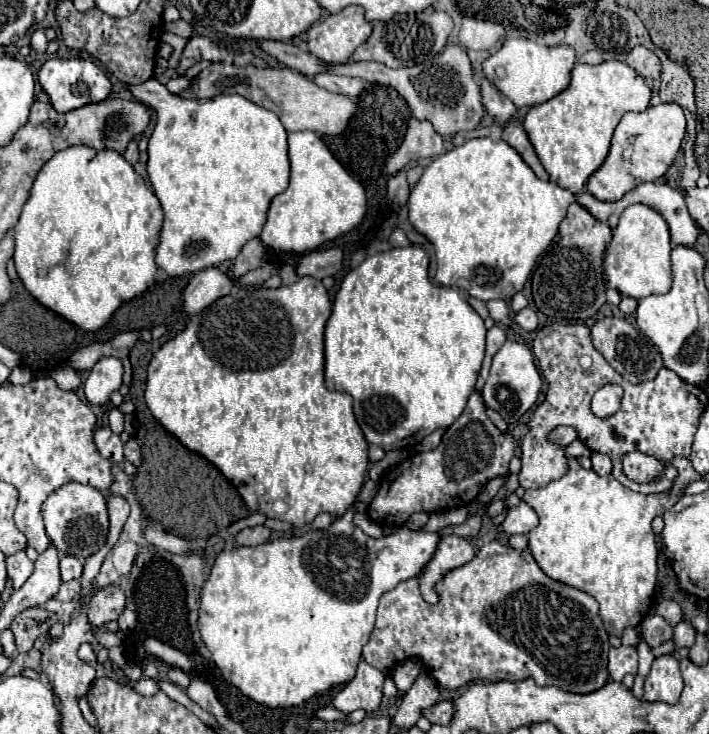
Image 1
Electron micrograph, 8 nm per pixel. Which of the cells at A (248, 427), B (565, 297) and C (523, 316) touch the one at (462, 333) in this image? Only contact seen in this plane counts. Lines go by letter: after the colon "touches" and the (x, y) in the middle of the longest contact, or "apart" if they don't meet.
A: touches (336, 390)
B: apart
C: apart

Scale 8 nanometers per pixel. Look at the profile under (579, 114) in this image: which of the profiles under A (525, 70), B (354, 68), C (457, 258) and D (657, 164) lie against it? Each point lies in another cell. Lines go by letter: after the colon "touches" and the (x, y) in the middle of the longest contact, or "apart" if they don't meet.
A: touches (559, 91)
B: apart
C: touches (563, 187)
D: touches (610, 143)

